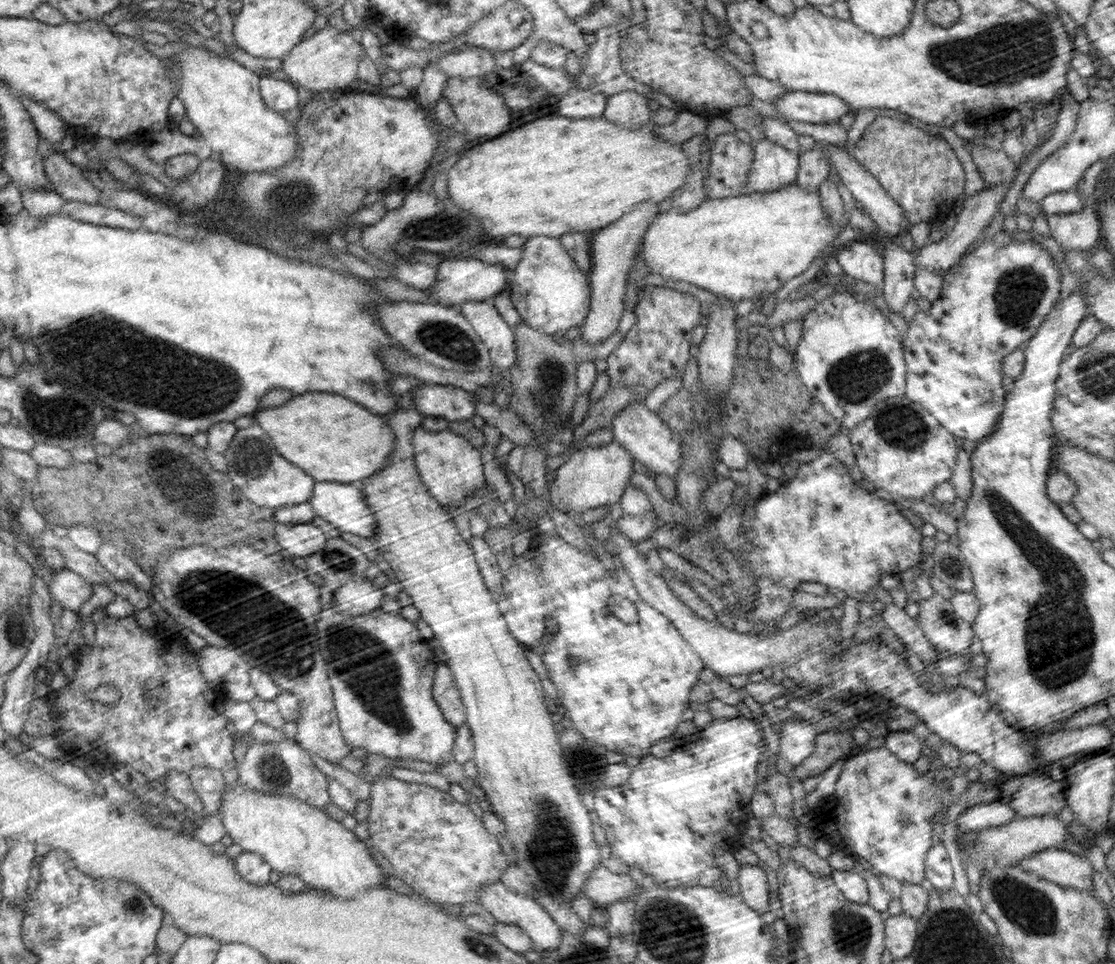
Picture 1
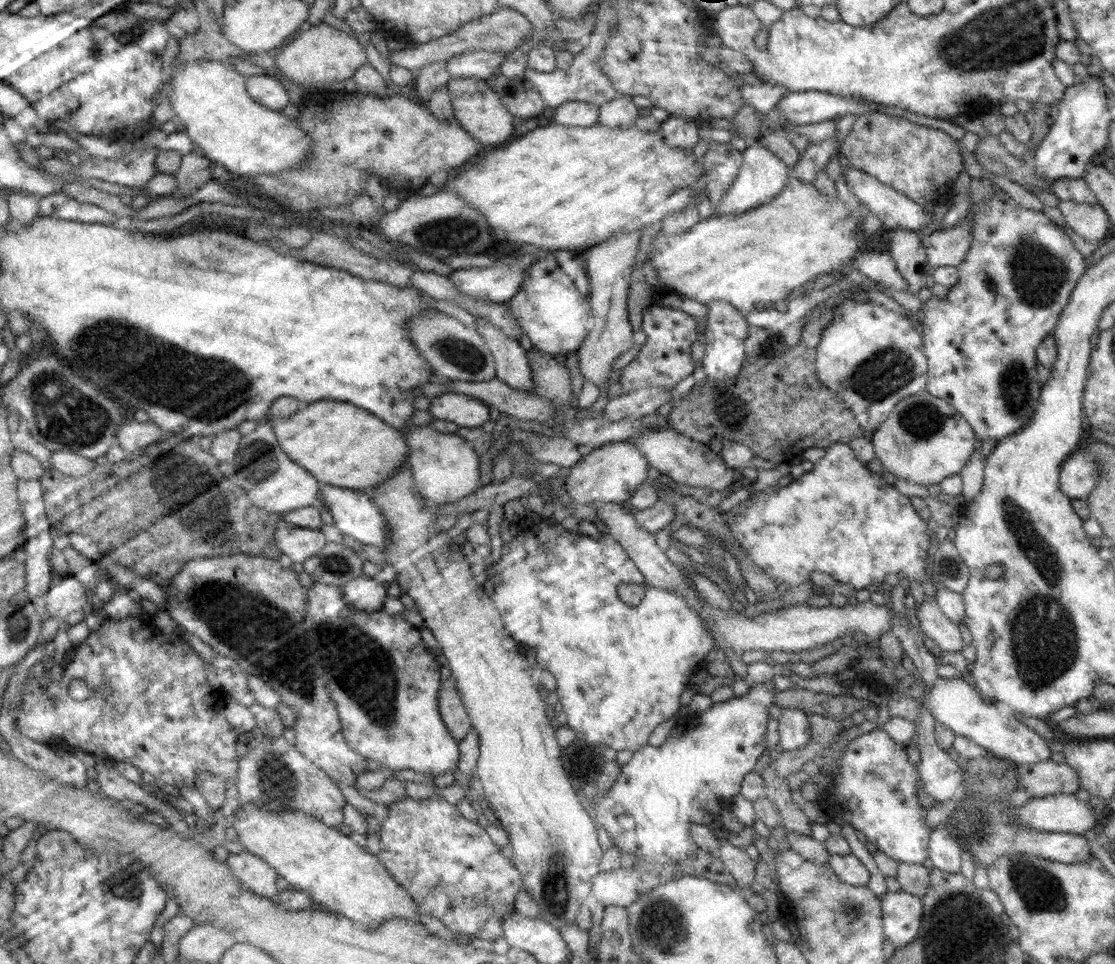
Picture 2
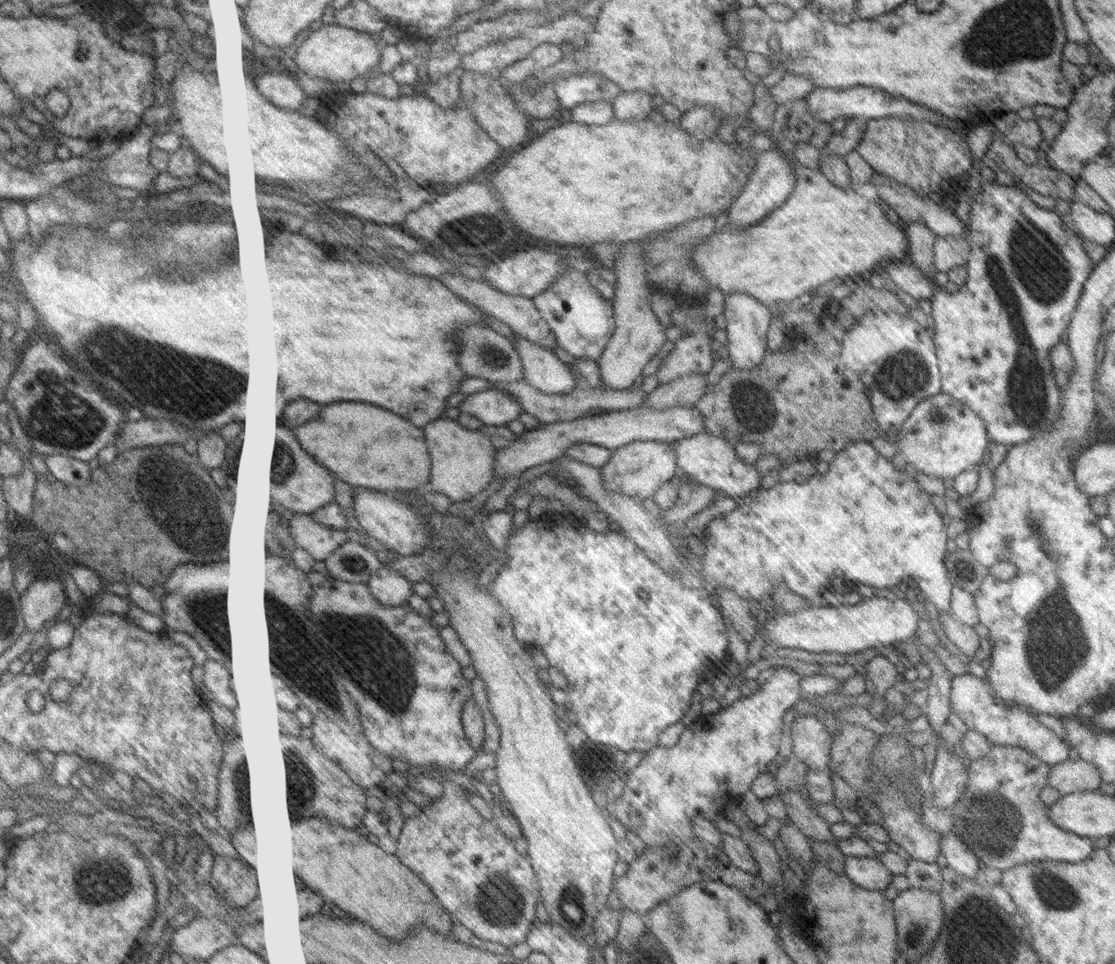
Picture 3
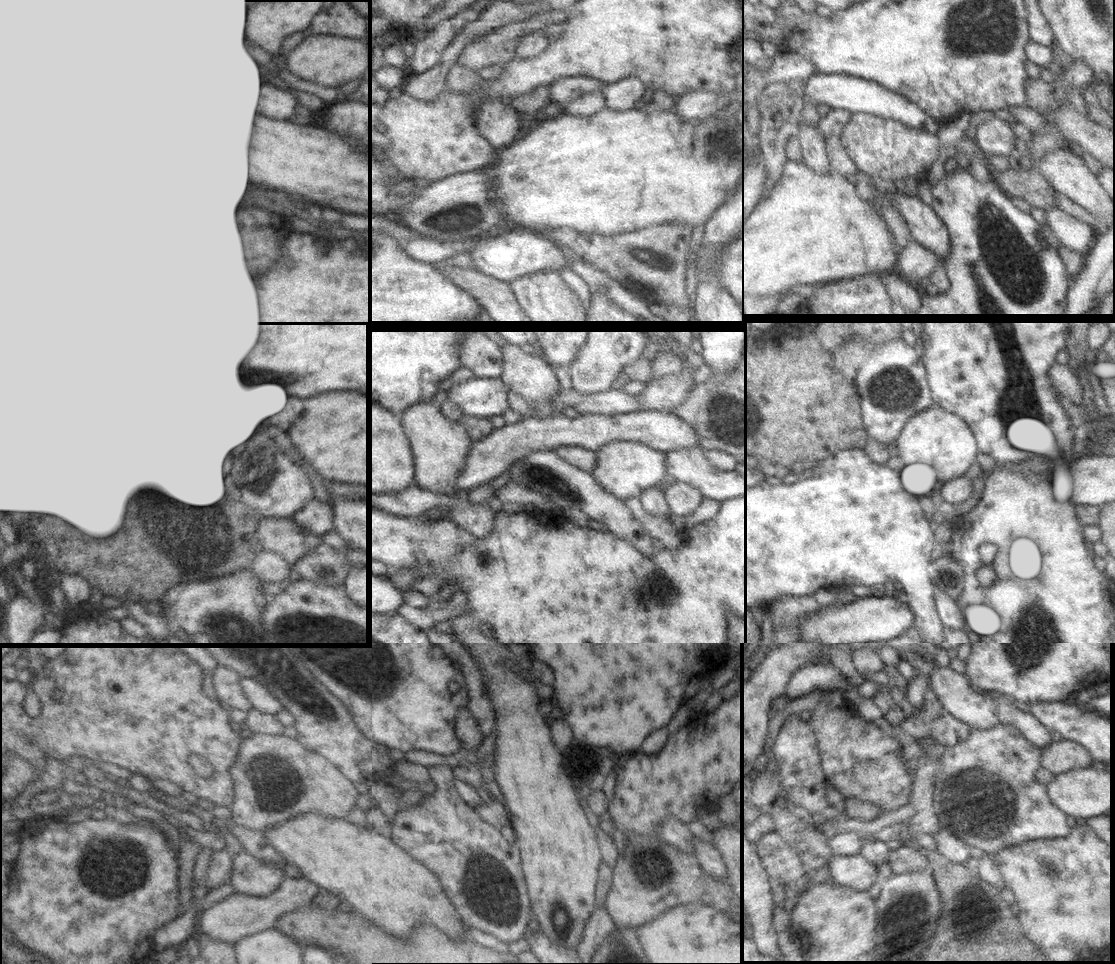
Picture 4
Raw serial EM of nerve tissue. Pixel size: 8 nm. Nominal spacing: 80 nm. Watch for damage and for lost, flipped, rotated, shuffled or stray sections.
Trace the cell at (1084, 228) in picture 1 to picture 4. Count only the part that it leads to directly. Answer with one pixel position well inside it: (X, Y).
(1071, 233)

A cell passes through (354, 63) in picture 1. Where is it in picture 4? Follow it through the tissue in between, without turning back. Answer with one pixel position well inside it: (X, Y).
(328, 60)

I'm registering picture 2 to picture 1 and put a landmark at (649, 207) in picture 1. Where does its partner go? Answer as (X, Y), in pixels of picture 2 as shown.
(644, 222)

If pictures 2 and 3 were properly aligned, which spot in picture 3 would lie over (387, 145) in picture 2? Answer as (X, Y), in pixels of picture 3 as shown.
(397, 144)

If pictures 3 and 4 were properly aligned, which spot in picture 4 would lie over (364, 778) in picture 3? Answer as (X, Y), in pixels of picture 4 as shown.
(356, 771)

